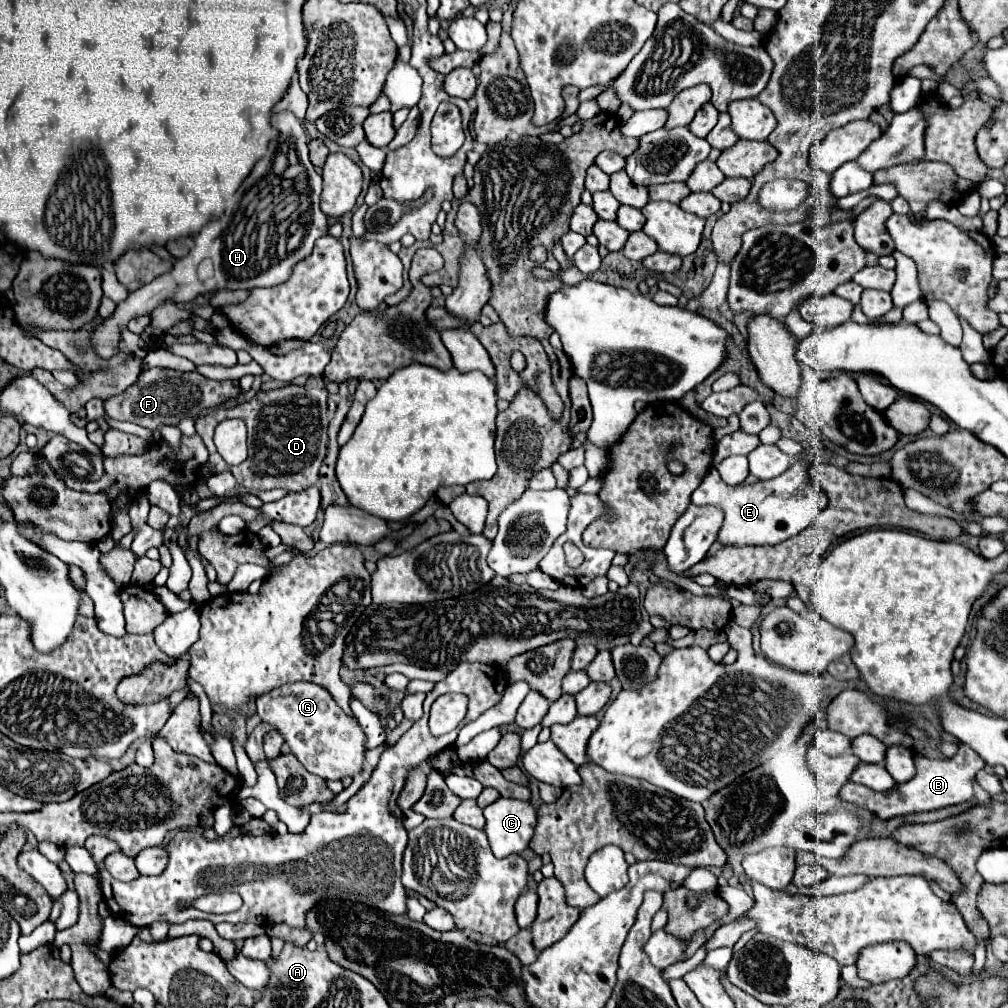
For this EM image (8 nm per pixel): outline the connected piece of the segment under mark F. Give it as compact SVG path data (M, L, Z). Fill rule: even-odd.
M143 369L141 377L135 385L131 385L127 391L103 401L103 407L111 419L131 421L131 423L137 423L147 429L157 429L163 423L177 425L183 417L195 419L197 417L195 413L199 413L203 409L213 409L213 407L221 405L223 401L227 401L229 397L237 395L239 391L241 389L233 381L211 381L203 375L199 375L197 371L181 373L181 371L173 371L173 369ZM167 381L175 381L175 389L171 389L171 383L167 385Z

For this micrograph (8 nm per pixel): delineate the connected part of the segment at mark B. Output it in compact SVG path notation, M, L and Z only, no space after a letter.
M959 745L959 753L951 757L951 761L927 759L927 757L915 755L915 767L917 767L917 775L911 781L895 785L887 793L877 793L869 787L849 781L841 789L839 799L853 803L859 809L871 811L881 821L911 815L911 813L921 813L921 811L935 811L949 805L959 805L973 799L973 777L985 767L985 761L969 745Z

